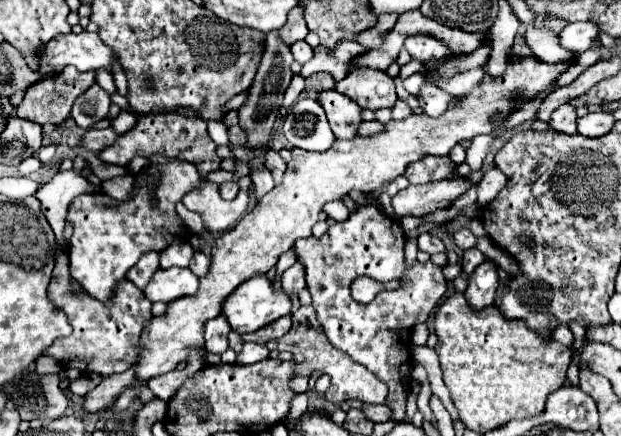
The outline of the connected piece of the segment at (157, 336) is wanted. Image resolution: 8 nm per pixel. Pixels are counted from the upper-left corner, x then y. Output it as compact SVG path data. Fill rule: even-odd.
M522 56L520 64L512 66L508 64L508 70L506 74L500 78L500 80L492 80L488 76L484 76L484 82L480 88L474 88L466 98L460 98L460 106L450 106L446 110L446 114L442 114L440 118L430 118L426 114L410 114L408 118L396 122L396 120L390 120L386 124L386 132L382 134L374 134L374 136L368 136L368 138L362 138L362 136L356 136L352 140L336 140L332 144L330 150L326 152L306 152L306 150L300 150L300 148L292 148L292 160L288 162L288 168L284 172L284 180L280 186L276 186L274 190L270 190L256 206L252 212L248 212L246 216L242 216L242 220L228 232L224 232L212 246L212 264L210 264L210 274L200 278L200 288L196 292L196 296L184 296L180 300L174 300L172 304L168 304L168 310L166 310L166 316L162 318L152 318L144 330L144 336L142 336L142 356L138 356L138 368L136 368L136 381L140 386L140 400L142 403L148 403L152 401L155 396L148 390L148 380L152 376L158 376L158 374L166 374L170 370L174 370L180 362L188 360L190 356L190 350L194 348L202 348L204 346L204 322L210 320L210 318L216 318L220 314L220 304L224 302L226 296L230 296L230 292L242 284L244 280L248 280L250 276L262 276L266 274L270 268L276 266L280 254L288 252L292 248L292 244L298 240L298 238L308 238L312 236L312 226L318 222L318 220L326 220L326 212L322 210L326 202L330 200L338 200L342 198L344 194L348 194L350 190L360 190L360 192L374 192L378 190L384 182L392 182L396 176L400 176L404 172L404 168L410 164L410 162L416 162L420 160L422 156L428 156L428 154L434 154L434 156L446 156L454 144L462 142L462 140L472 140L474 136L478 134L490 134L492 132L492 126L490 126L490 118L494 112L502 110L506 114L514 112L516 110L516 104L514 104L514 98L520 90L526 90L528 92L528 98L534 98L542 88L550 86L550 82L554 82L564 70L558 70L558 68L564 68L566 70L566 64L544 64L540 60L536 60L534 56Z

